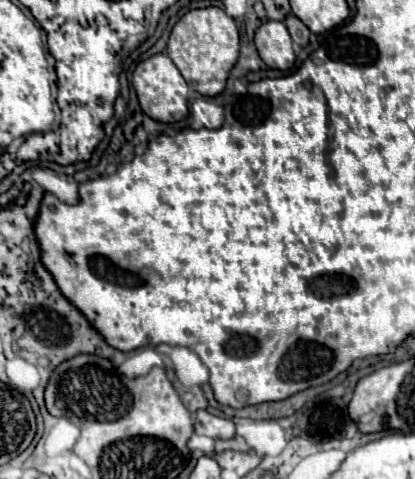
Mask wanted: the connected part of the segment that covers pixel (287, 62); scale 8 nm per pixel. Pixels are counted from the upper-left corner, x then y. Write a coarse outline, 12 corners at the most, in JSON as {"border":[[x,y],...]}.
{"border":[[282,21],[256,29],[254,45],[272,69],[296,61],[292,39]]}

